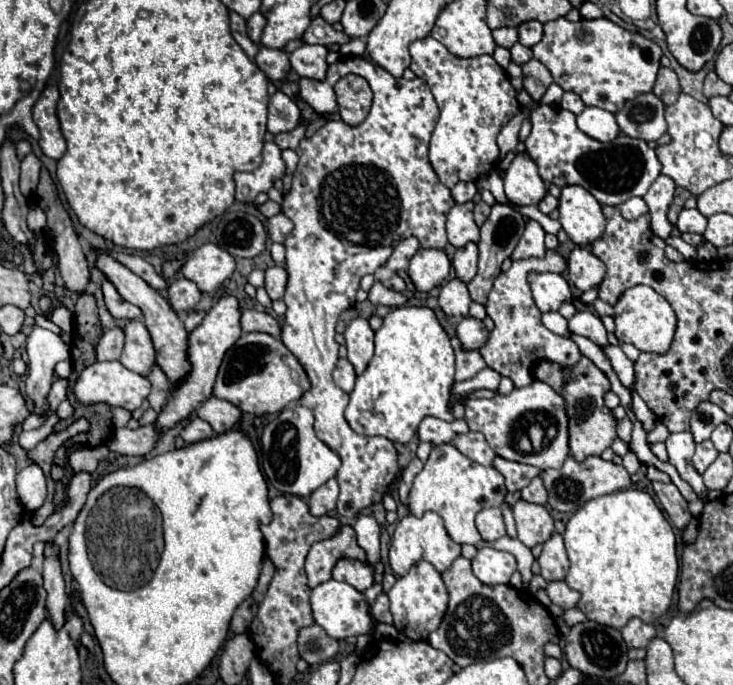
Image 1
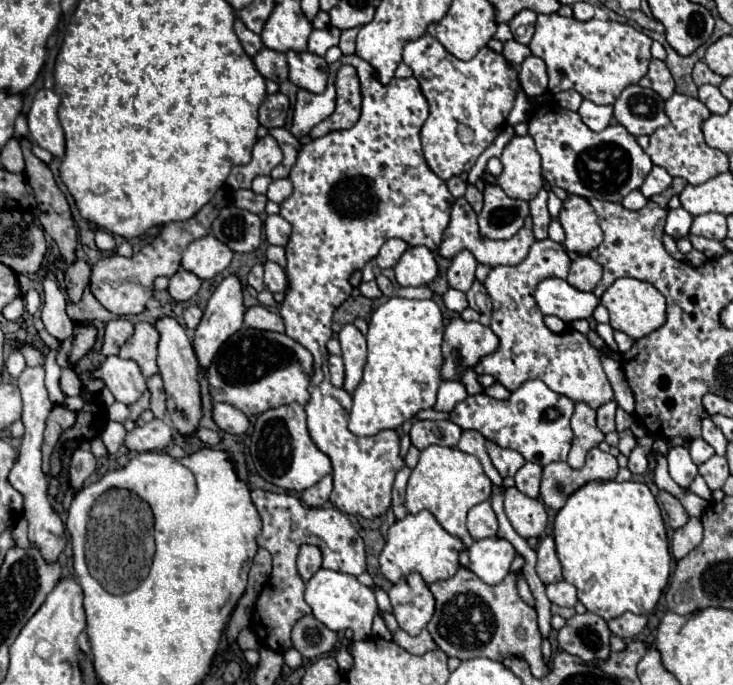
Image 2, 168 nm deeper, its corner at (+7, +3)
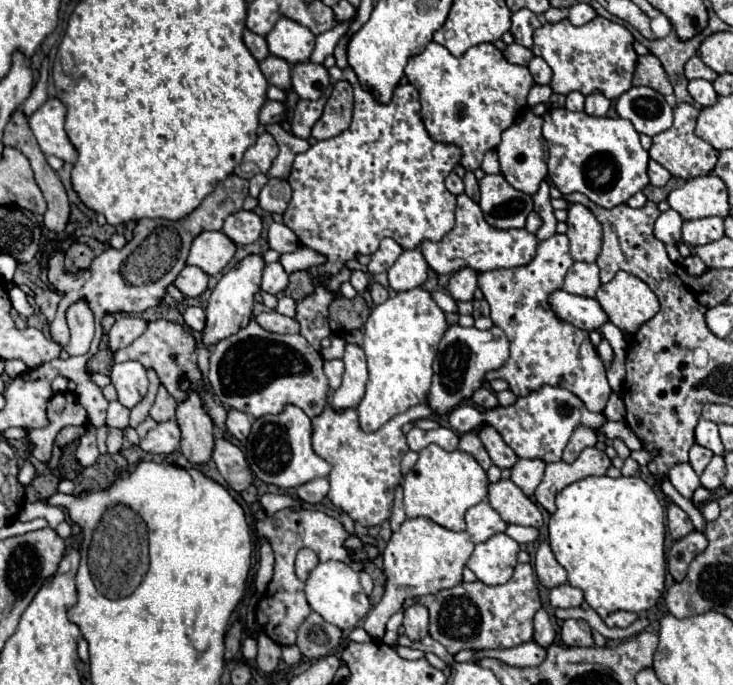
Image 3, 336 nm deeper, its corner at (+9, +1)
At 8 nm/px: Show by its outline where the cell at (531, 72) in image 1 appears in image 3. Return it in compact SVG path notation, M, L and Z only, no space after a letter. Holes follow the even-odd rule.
M532 57L532 61L528 63L528 69L534 77L534 81L538 85L548 85L552 79L552 69L548 67L548 63L542 57Z

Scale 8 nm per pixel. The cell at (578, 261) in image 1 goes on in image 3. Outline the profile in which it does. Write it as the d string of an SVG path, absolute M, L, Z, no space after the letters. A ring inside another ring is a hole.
M574 263L566 275L564 291L580 295L580 297L594 297L600 287L600 275L596 263Z

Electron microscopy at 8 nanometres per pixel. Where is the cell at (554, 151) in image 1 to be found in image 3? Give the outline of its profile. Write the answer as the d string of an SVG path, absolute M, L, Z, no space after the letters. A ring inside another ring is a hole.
M548 109L542 135L548 145L548 177L562 195L578 191L594 203L610 209L626 203L634 193L648 185L646 169L650 157L640 145L640 135L628 119Z

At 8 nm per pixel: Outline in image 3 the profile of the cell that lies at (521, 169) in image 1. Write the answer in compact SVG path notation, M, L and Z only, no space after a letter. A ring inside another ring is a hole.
M526 107L520 115L520 121L502 133L502 141L496 147L502 175L506 177L506 181L510 181L510 185L514 185L514 189L530 193L530 195L534 195L538 191L540 181L544 181L546 173L548 173L544 139L542 139L542 123L544 123L544 119L534 115L532 109Z

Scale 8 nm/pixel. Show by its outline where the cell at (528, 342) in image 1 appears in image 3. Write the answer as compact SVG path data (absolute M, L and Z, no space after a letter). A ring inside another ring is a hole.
M556 233L550 239L540 241L538 253L528 265L478 273L478 287L490 305L490 319L510 341L510 359L504 367L490 371L486 381L494 381L498 377L506 379L510 391L518 397L538 391L542 385L564 387L576 397L582 397L584 405L596 413L604 411L612 393L606 379L606 367L590 343L588 333L560 321L548 303L550 293L562 289L572 263L568 237Z

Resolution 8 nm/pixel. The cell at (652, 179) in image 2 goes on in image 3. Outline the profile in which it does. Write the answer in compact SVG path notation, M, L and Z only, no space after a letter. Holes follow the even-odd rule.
M650 159L650 163L648 163L648 177L650 177L650 183L654 187L662 187L662 185L668 183L670 173L660 163L656 163L654 159Z

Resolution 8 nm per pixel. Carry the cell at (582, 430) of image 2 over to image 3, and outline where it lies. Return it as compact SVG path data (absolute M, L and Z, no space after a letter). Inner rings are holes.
M580 425L578 429L574 429L574 433L572 433L572 437L570 437L570 441L568 441L566 449L564 449L562 459L564 461L574 461L574 457L578 457L578 453L582 449L594 447L594 445L596 445L596 433L592 429L588 429L588 427Z

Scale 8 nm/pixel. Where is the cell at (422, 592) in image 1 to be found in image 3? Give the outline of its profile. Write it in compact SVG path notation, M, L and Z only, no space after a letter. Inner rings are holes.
M412 605L410 609L404 609L404 629L410 641L420 641L428 635L428 613L422 605Z

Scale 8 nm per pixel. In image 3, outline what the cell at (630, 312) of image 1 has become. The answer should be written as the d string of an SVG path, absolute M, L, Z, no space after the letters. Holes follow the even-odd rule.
M618 271L610 283L600 285L596 301L624 333L636 333L642 323L658 313L658 299L650 287L626 271Z

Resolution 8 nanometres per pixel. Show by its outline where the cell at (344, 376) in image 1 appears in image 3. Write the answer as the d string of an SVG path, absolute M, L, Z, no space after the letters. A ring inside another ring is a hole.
M330 359L330 361L324 361L324 373L330 381L330 387L332 389L338 389L340 383L342 383L342 373L344 373L344 363L340 359Z

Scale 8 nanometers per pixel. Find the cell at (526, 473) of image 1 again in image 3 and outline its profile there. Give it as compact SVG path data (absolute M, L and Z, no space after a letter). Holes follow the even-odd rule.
M484 425L482 429L478 429L478 437L484 443L484 447L486 447L492 463L498 465L500 469L510 469L514 465L514 461L518 461L516 453L504 443L502 435L494 427Z

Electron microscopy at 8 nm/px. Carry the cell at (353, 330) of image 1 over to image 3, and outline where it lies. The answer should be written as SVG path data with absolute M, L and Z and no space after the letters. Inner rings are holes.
M346 345L346 353L342 357L346 371L340 389L334 391L330 405L334 411L356 409L364 397L366 383L368 383L368 369L364 351L358 345Z

